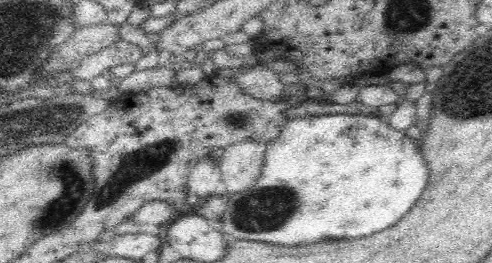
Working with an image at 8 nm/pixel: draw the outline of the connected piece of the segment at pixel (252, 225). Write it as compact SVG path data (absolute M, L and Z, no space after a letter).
M324 114L309 115L286 121L282 132L272 142L266 144L265 159L260 176L248 190L239 193L229 193L226 196L226 209L220 215L221 227L219 229L229 238L238 240L252 240L254 242L267 242L268 244L280 244L280 246L300 246L300 244L316 244L324 240L340 240L340 238L362 238L376 234L388 226L392 226L396 220L400 220L418 200L422 190L426 188L429 168L419 150L419 139L413 140L404 131L394 130L386 120L372 115L352 114Z

